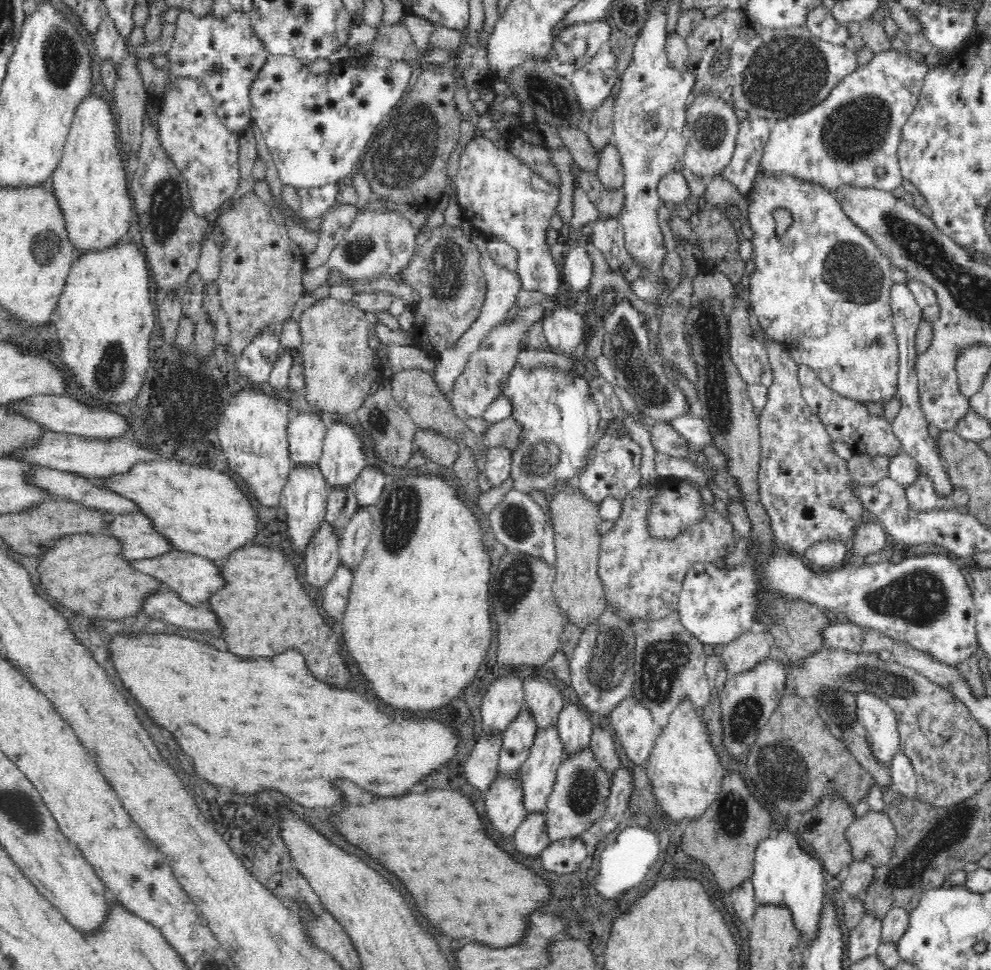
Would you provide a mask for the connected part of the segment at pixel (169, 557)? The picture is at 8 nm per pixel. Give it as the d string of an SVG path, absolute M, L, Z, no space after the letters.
M174 548L164 552L164 554L152 556L152 558L128 559L128 563L137 572L156 578L163 587L174 592L181 598L181 602L191 609L196 605L206 604L209 597L213 596L215 591L225 586L221 572L219 572L218 567L213 561L194 553L177 551Z

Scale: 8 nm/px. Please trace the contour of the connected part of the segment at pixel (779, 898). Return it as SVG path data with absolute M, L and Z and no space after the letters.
M786 826L774 829L773 834L763 840L755 850L755 864L750 883L754 888L756 906L786 907L792 915L792 923L798 931L798 937L806 948L811 946L820 932L826 897L822 871L821 863L812 855L802 851L798 839Z

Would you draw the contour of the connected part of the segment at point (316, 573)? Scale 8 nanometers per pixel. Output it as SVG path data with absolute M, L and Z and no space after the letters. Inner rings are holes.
M324 521L308 543L303 563L306 566L304 580L314 590L320 591L320 588L325 588L340 566L338 542L336 533L332 531L332 525Z

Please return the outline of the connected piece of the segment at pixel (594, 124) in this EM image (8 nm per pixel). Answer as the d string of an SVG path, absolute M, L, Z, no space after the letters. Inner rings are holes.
M610 96L604 100L604 104L596 108L596 112L591 116L585 126L585 134L591 146L600 154L606 146L611 144L613 135L613 107L615 97Z

